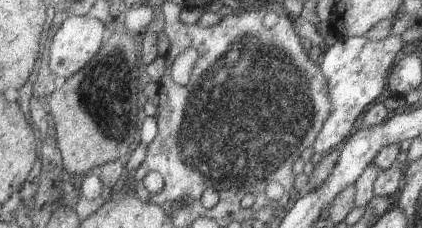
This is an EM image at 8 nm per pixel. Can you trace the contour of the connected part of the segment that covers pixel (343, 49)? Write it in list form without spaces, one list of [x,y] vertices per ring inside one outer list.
[[[390,35],[376,42],[365,36],[348,38],[340,36],[332,46],[323,49],[317,63],[328,83],[328,96],[332,103],[332,110],[315,136],[315,141],[312,143],[314,152],[325,154],[337,143],[342,143],[341,141],[351,133],[351,125],[355,123],[363,107],[385,96],[388,75],[400,55],[399,49],[402,46],[399,35]]]

